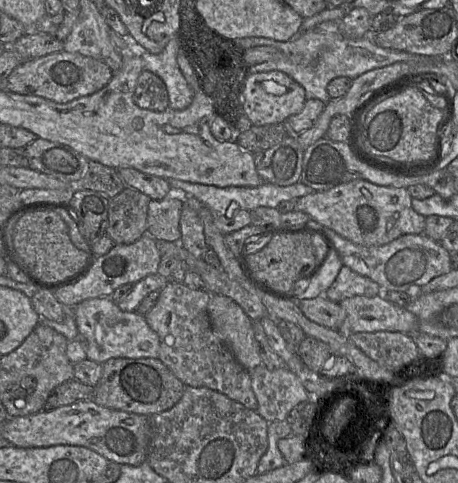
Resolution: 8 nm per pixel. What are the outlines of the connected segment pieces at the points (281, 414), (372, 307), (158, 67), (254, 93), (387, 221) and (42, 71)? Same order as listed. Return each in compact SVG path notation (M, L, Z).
M263 364L250 371L252 390L258 402L257 412L267 421L285 420L289 412L299 403L309 400L309 392L299 378L287 367L268 370Z
M378 295L353 296L343 299L339 305L345 312L345 320L341 326L344 333L375 331L419 333L418 319L413 313Z
M173 38L159 54L140 49L143 70L156 74L165 84L169 96L169 108L184 110L193 101L194 92L183 77L177 63L179 42Z
M277 70L248 74L241 95L243 112L254 126L286 123L288 118L302 111L305 102L304 88L286 73Z
M352 180L323 191L314 191L296 201L296 210L304 212L309 217L329 228L345 239L362 246L381 246L405 234L424 234L426 217L418 214L412 208L412 197L407 188L379 186L366 180Z
M65 51L22 61L5 80L5 89L15 94L34 95L57 103L93 94L105 87L114 72L104 62L78 53Z

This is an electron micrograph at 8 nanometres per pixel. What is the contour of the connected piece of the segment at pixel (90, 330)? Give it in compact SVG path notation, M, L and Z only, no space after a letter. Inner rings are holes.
M99 297L85 300L72 307L79 338L86 345L86 359L103 364L112 358L158 358L159 337L146 322L144 315L136 312L122 311L110 297Z

